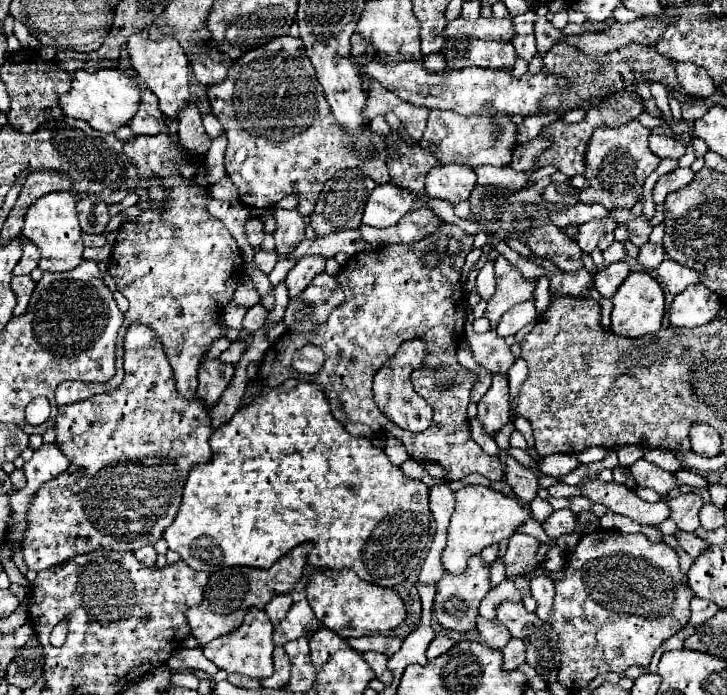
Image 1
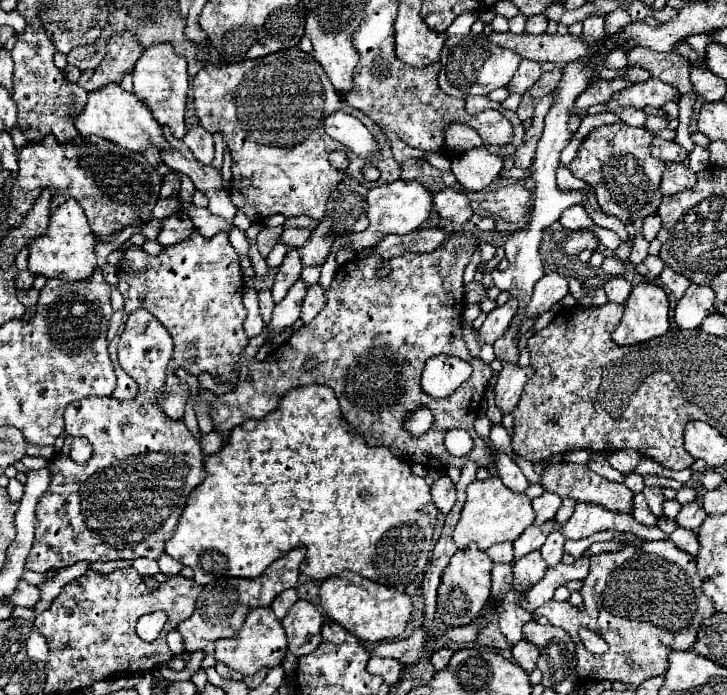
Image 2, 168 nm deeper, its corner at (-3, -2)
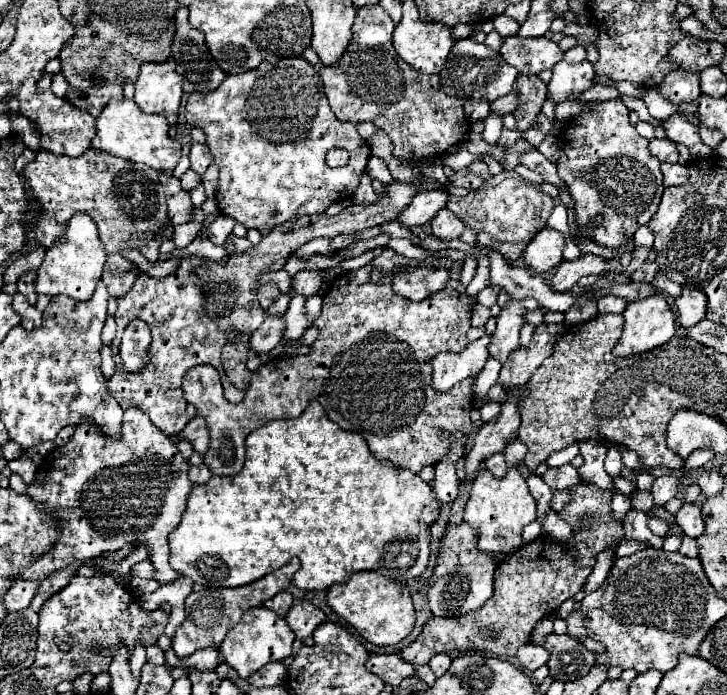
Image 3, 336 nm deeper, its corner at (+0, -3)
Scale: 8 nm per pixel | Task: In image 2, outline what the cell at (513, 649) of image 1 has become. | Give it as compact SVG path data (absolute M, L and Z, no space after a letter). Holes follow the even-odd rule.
M523 639L523 641L519 641L517 645L513 645L511 657L515 659L515 663L517 663L525 673L531 673L531 671L535 669L539 651L537 651L537 647L533 647L533 643L529 643L529 641Z

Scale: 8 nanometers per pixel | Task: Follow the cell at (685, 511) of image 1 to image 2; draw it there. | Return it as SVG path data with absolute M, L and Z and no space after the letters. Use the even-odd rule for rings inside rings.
M693 501L693 503L687 503L687 505L681 507L681 511L679 511L679 515L675 517L675 521L677 521L679 527L697 529L697 527L701 527L701 523L705 521L705 517L707 517L705 509L703 509L697 501Z

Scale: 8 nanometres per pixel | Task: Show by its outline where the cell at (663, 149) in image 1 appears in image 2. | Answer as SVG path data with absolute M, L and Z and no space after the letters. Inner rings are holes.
M659 137L653 139L651 155L653 155L655 159L665 161L665 163L669 163L669 161L679 161L679 163L681 163L681 161L687 159L687 151L685 151L681 145L677 145L675 141L663 141L663 139L659 139Z

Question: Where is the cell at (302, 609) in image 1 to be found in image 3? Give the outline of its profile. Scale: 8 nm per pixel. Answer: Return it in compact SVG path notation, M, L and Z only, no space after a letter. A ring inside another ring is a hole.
M300 600L300 602L294 602L294 606L290 608L290 612L286 614L286 622L288 626L292 628L292 632L296 634L296 638L306 644L306 646L312 646L314 644L314 638L312 638L312 632L326 620L326 614L316 608L312 602L308 600Z

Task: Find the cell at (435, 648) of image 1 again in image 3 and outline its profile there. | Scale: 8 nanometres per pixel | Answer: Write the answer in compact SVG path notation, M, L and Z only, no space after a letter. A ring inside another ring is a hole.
M436 654L436 656L428 662L428 666L430 666L432 672L440 678L440 676L450 668L450 662L452 662L452 658L450 658L448 654Z

